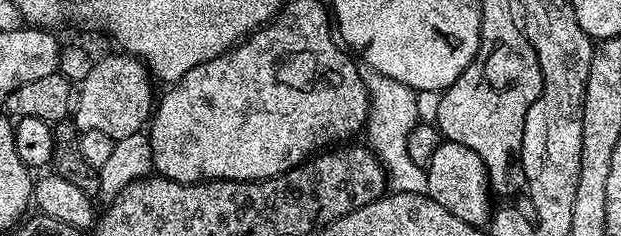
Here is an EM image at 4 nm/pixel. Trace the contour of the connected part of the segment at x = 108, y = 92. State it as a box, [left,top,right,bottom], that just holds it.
[71,55,155,141]

